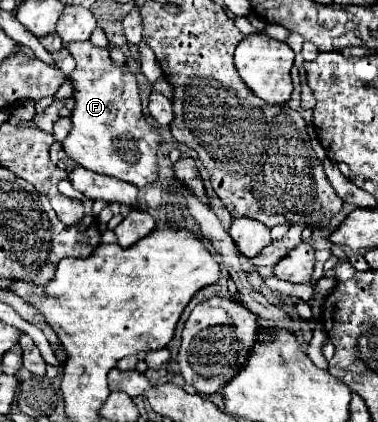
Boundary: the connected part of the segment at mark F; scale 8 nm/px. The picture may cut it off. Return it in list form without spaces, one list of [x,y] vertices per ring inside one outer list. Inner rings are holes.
[[[91,41],[69,43],[65,49],[77,63],[69,75],[75,107],[69,117],[71,131],[63,141],[65,155],[89,171],[133,183],[135,187],[151,185],[159,177],[157,151],[163,137],[143,117],[133,71],[127,65],[115,65],[109,49],[95,47]]]

